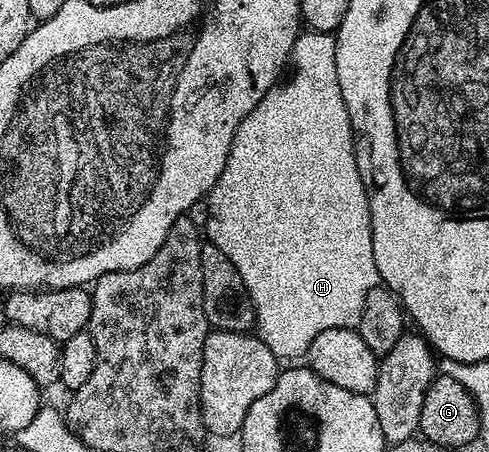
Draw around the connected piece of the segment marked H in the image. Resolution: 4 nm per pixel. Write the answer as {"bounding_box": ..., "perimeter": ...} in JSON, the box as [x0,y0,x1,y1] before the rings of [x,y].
{"bounding_box":[203,30,379,362],"perimeter":[[[305,30],[300,33],[293,47],[291,71],[284,82],[278,83],[264,96],[239,122],[239,130],[235,130],[235,138],[231,142],[231,150],[227,154],[227,162],[223,166],[223,174],[219,174],[217,184],[210,190],[207,197],[209,204],[209,221],[203,224],[207,233],[208,243],[219,246],[227,258],[231,258],[231,266],[239,270],[239,278],[243,278],[243,286],[247,286],[247,294],[253,303],[255,317],[255,332],[262,342],[277,356],[278,361],[293,362],[296,356],[304,357],[309,351],[311,342],[315,342],[318,334],[332,328],[356,329],[359,318],[363,314],[363,298],[367,298],[367,290],[378,287],[379,277],[375,266],[373,239],[371,238],[371,214],[369,199],[363,178],[357,165],[357,149],[353,146],[354,131],[351,118],[347,114],[347,106],[343,102],[343,94],[339,90],[339,74],[335,66],[335,50],[337,37],[331,32],[315,32]]]}

